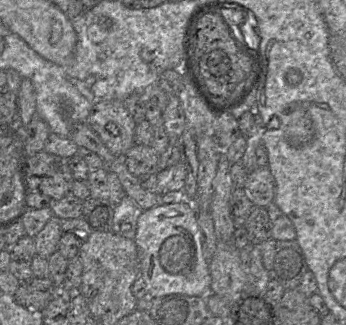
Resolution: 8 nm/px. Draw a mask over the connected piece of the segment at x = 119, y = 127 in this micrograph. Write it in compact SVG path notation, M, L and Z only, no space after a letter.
M124 101L97 103L90 112L88 124L117 158L123 158L136 143L136 122Z

